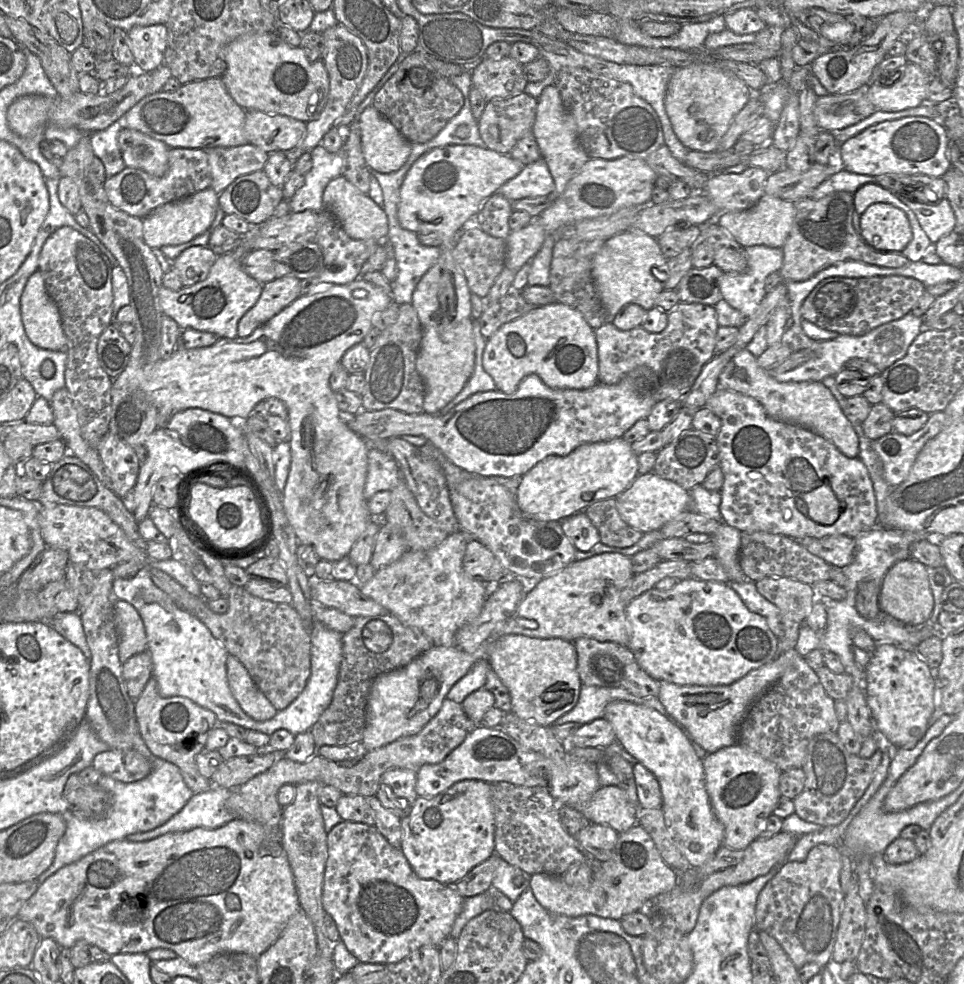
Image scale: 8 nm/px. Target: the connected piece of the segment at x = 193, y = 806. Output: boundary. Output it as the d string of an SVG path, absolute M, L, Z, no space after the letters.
M212 786L208 791L195 794L170 820L151 831L126 837L129 842L145 842L167 833L186 832L195 828L216 829L236 816L227 809L230 789Z

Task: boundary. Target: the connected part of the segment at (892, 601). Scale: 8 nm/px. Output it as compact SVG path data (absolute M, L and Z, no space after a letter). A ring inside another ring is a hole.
M913 558L895 563L885 574L879 594L880 610L902 624L923 625L934 608L934 597L929 584L927 566Z

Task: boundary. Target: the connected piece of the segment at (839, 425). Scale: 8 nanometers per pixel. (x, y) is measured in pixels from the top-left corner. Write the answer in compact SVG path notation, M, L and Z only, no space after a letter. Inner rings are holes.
M743 349L736 353L721 371L718 389L752 397L763 406L771 418L804 427L831 442L846 457L858 457L858 436L835 397L822 382L780 383L758 365L753 354Z

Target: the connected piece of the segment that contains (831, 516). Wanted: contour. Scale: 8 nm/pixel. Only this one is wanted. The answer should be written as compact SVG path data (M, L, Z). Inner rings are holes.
M822 486L805 497L808 518L821 525L833 524L840 514L840 503L827 486Z

